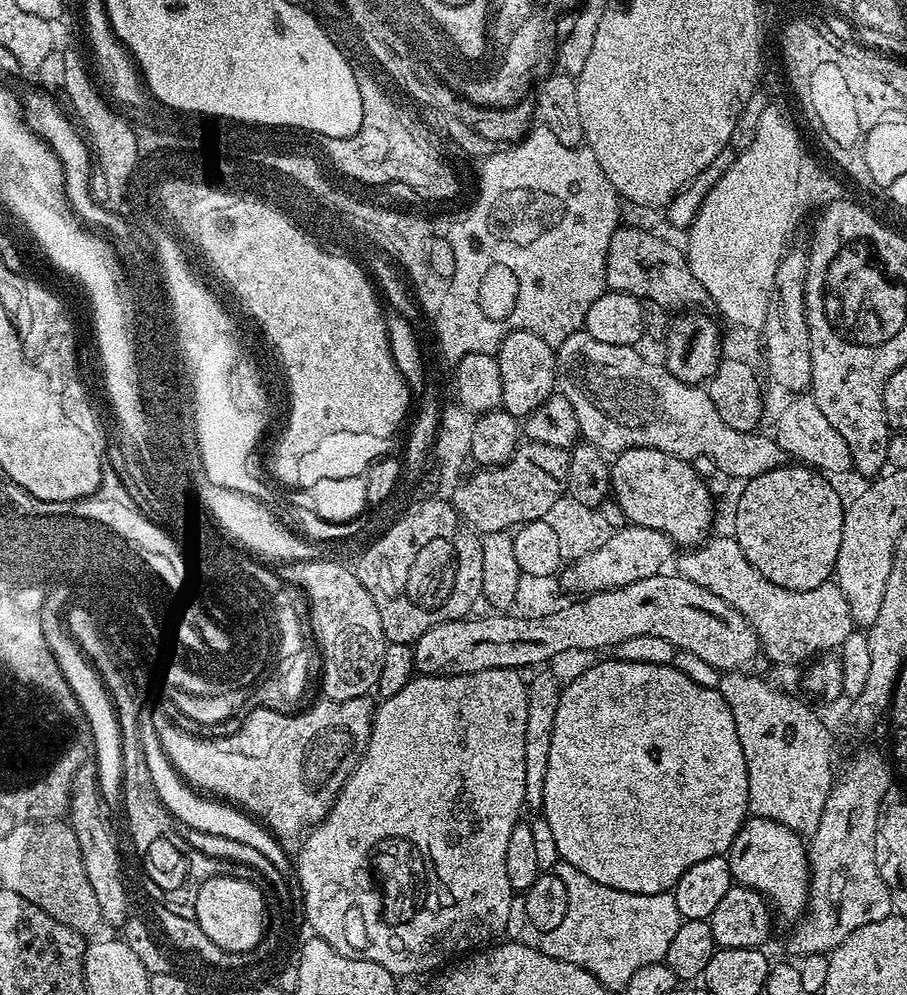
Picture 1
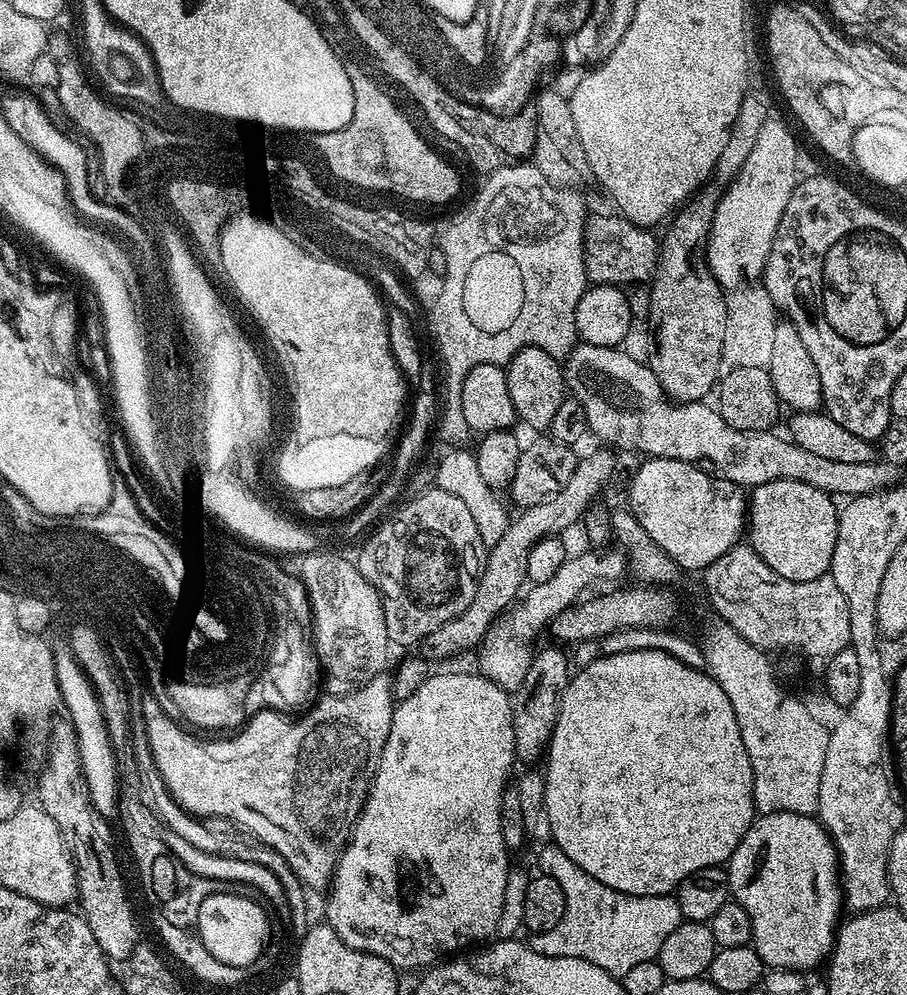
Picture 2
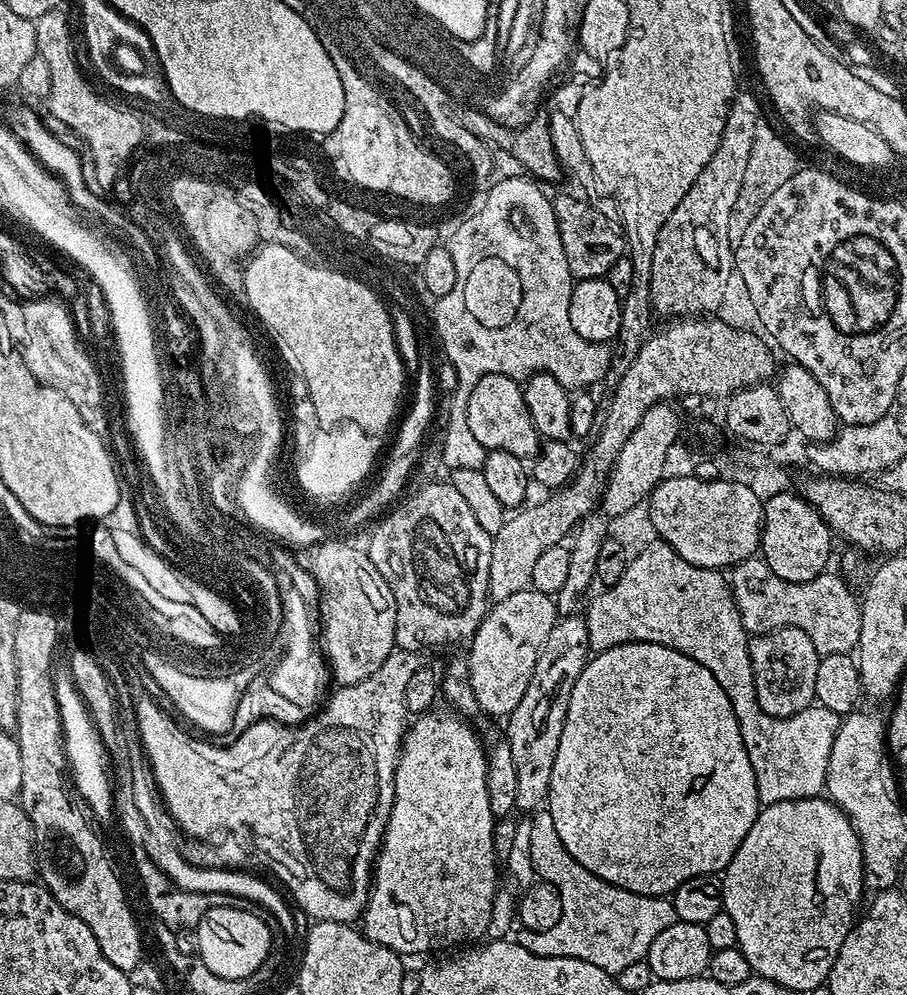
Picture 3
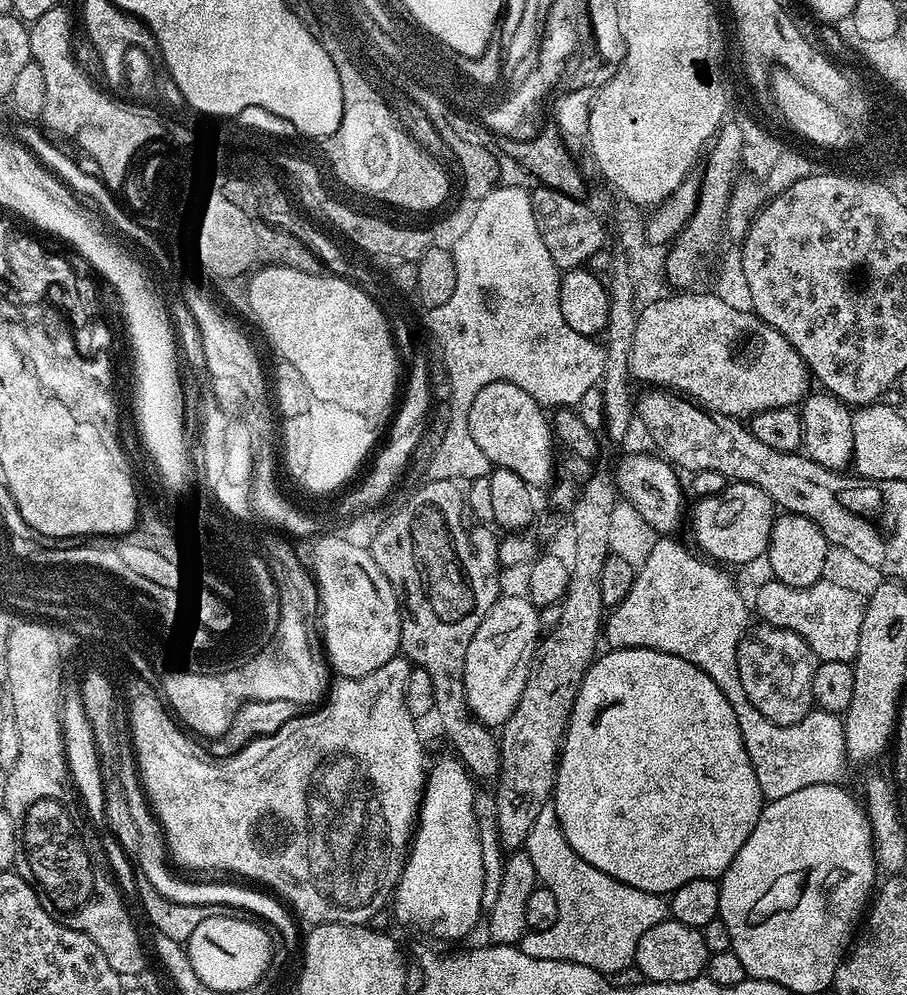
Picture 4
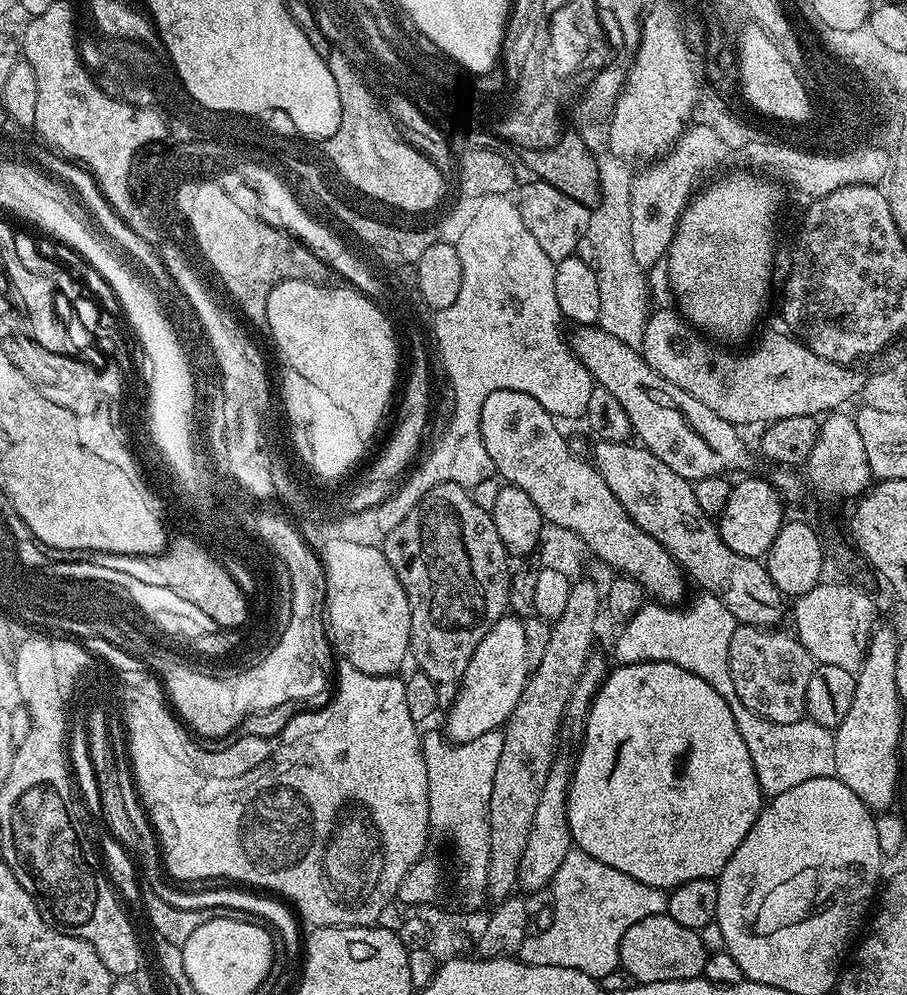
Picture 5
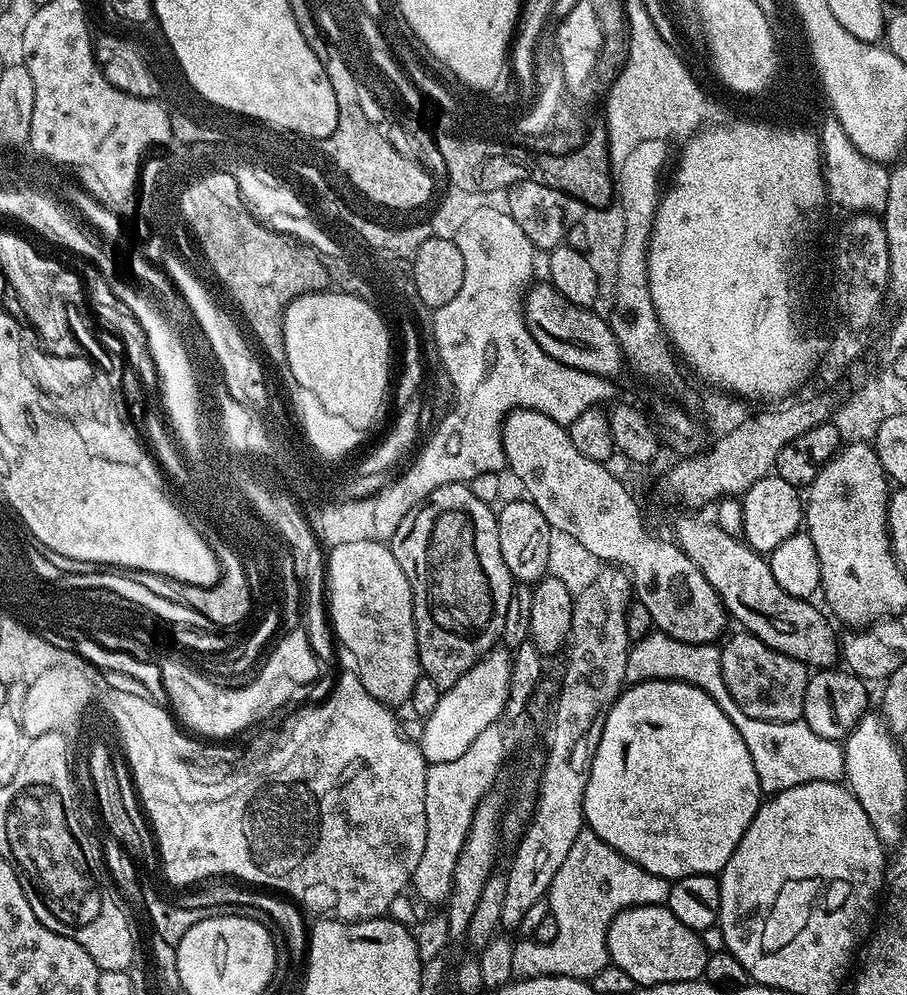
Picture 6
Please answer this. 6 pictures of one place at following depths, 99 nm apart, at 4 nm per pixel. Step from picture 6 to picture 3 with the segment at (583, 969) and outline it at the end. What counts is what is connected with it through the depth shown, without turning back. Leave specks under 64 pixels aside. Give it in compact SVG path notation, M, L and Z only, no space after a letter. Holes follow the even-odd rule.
M536 810L530 816L530 862L534 862L537 877L552 883L562 897L562 916L546 933L518 931L514 936L530 954L546 958L578 958L598 966L598 970L621 972L626 966L647 957L654 938L676 923L676 911L671 899L663 896L643 896L630 890L622 890L598 874L590 874L582 862L578 862L562 846L558 830L554 830L554 818L547 810Z

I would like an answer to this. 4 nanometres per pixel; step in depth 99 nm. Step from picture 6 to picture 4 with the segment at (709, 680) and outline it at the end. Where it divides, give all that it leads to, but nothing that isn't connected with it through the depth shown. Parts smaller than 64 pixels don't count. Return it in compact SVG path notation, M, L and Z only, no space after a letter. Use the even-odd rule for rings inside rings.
M676 538L656 539L652 553L637 571L634 586L630 586L630 594L626 594L626 598L622 598L619 606L607 613L612 620L612 639L606 642L607 647L662 650L666 654L686 658L686 662L710 674L710 678L714 678L714 686L718 686L718 690L726 694L734 710L734 718L738 718L738 730L744 739L746 754L750 754L750 762L754 766L754 774L758 778L758 786L765 801L786 798L786 794L795 794L805 786L837 783L848 760L843 719L835 712L813 710L797 725L780 726L767 720L754 708L742 688L738 674L739 640L750 628L749 601L747 604L743 594L736 589L736 584L728 573L731 571L725 570L719 563L701 558L695 551L688 552L686 545L672 539Z

